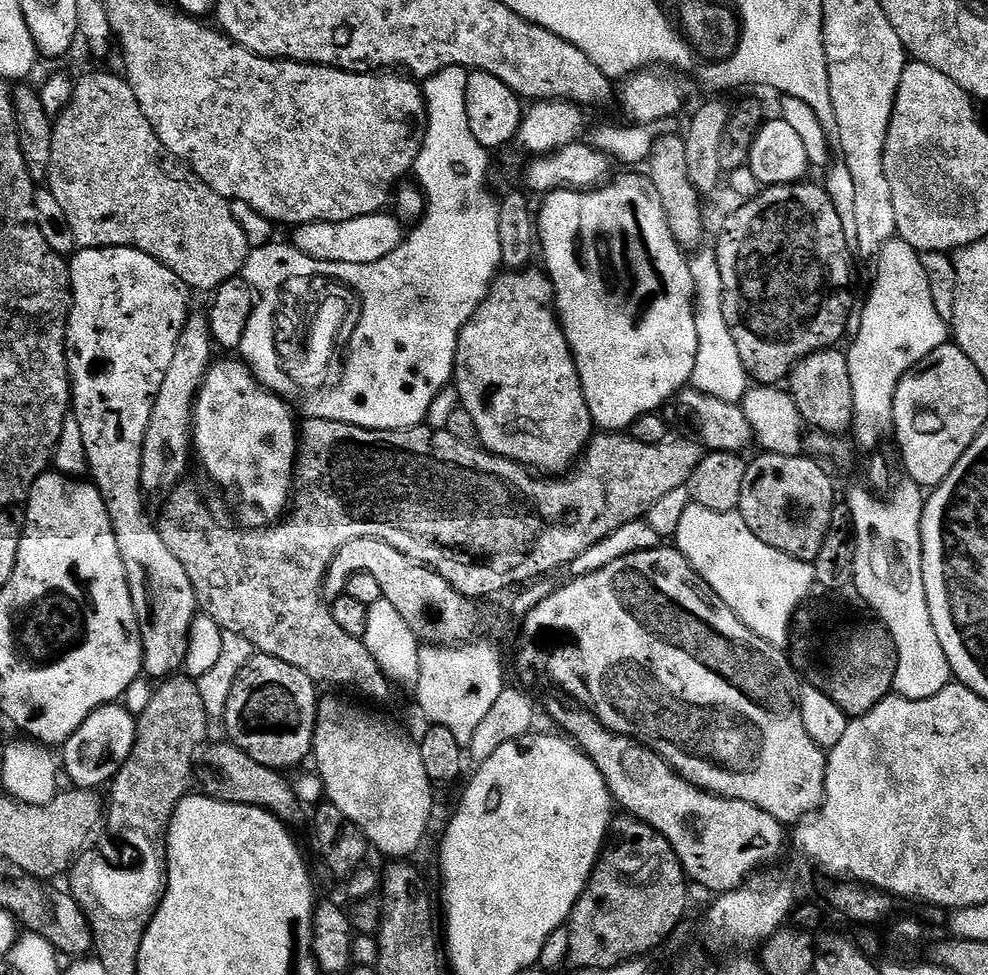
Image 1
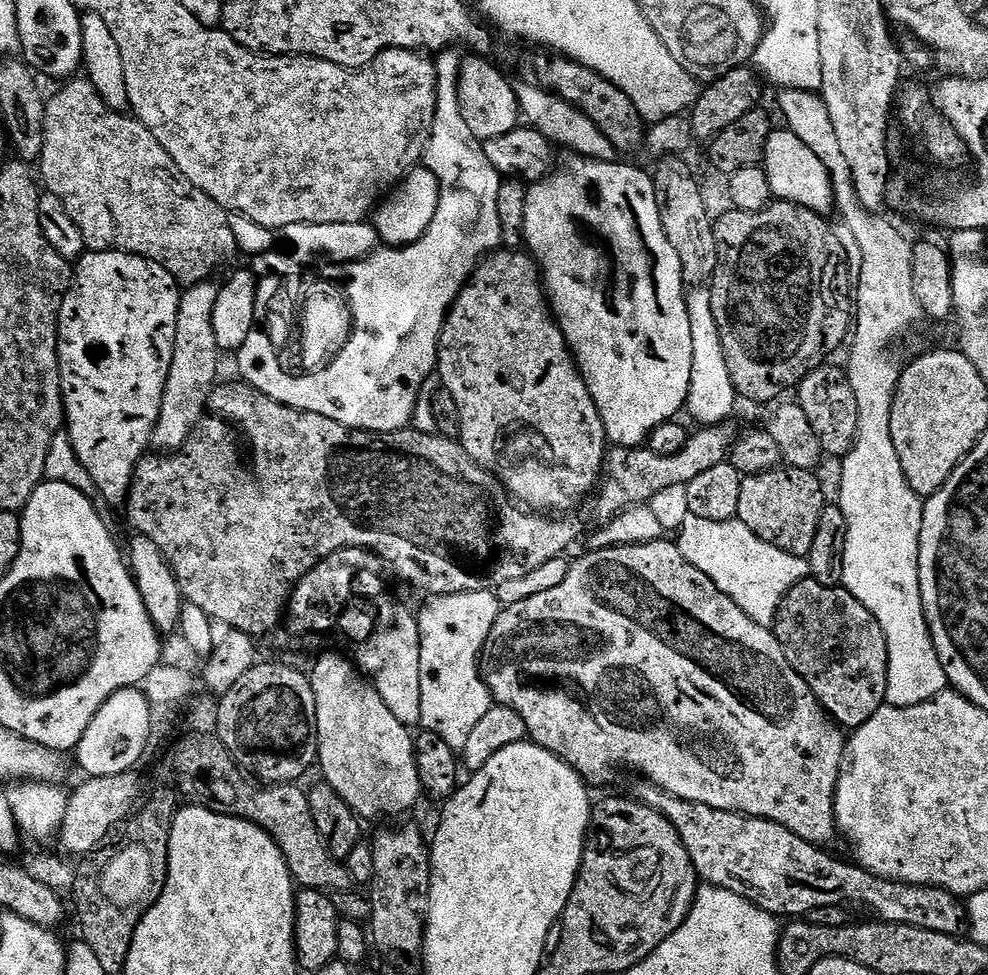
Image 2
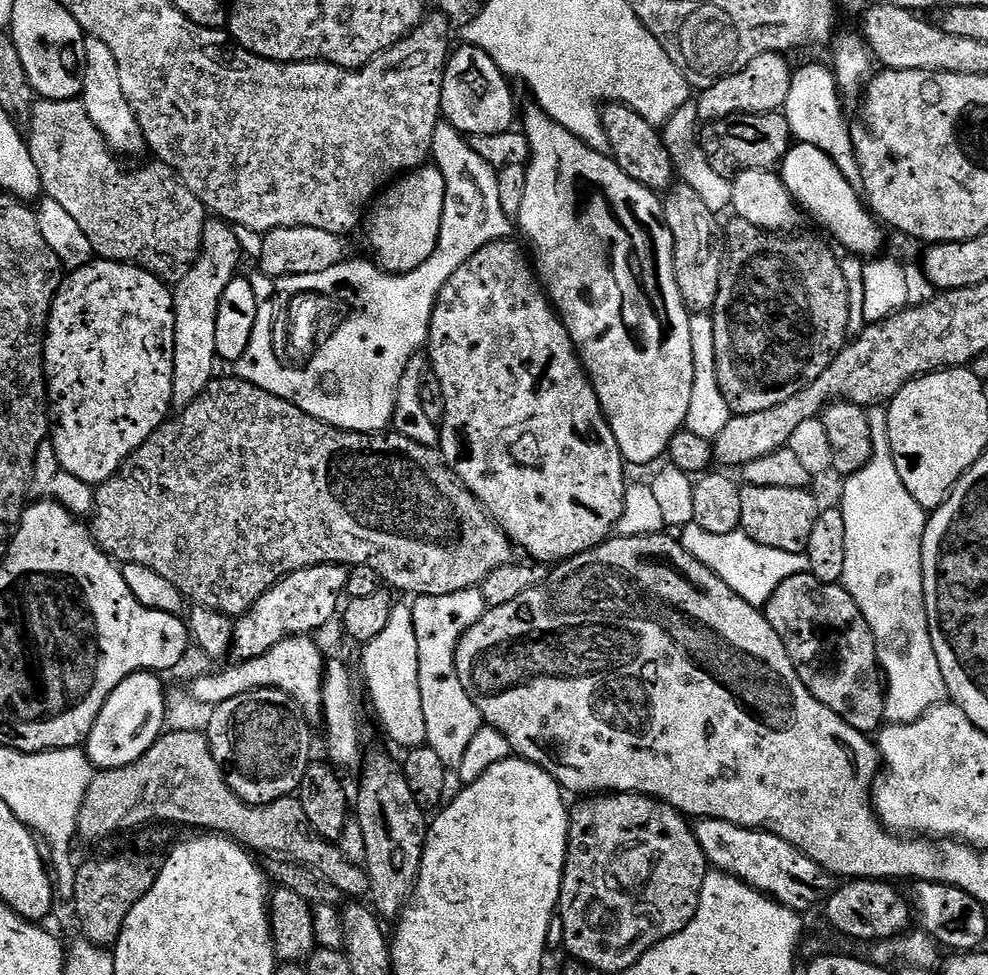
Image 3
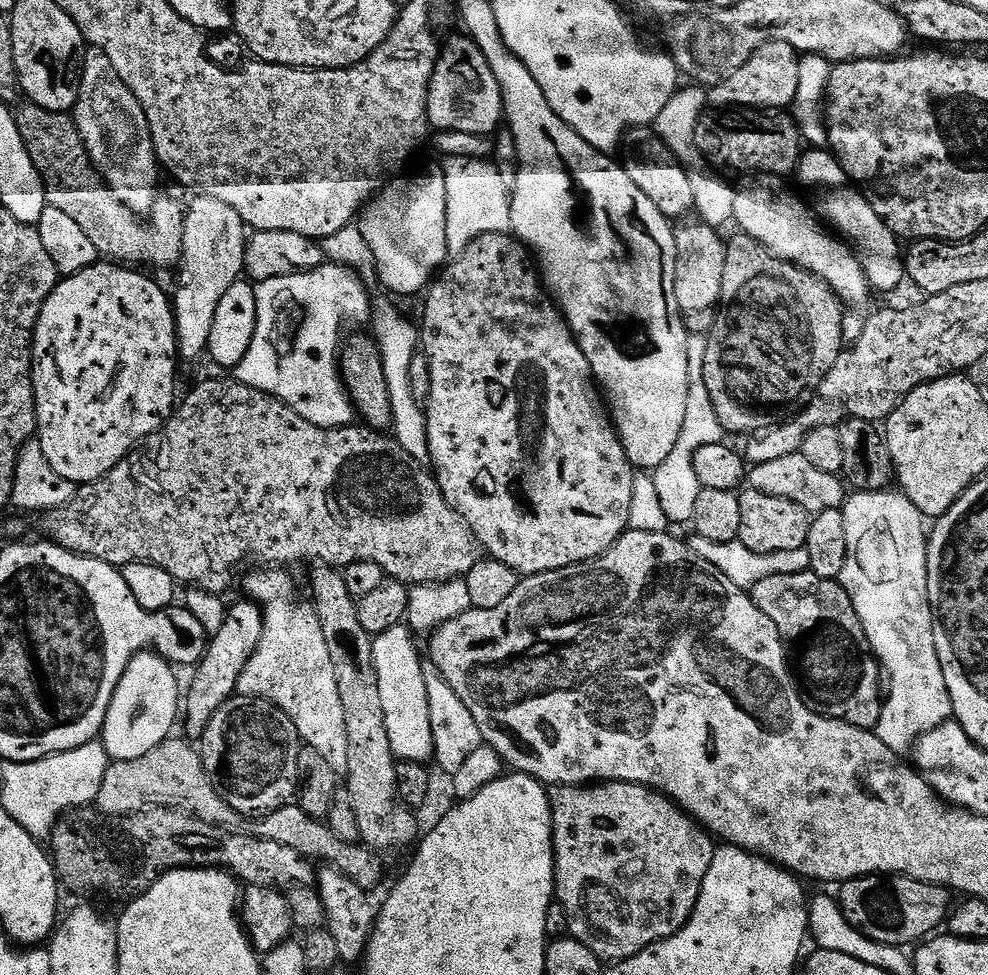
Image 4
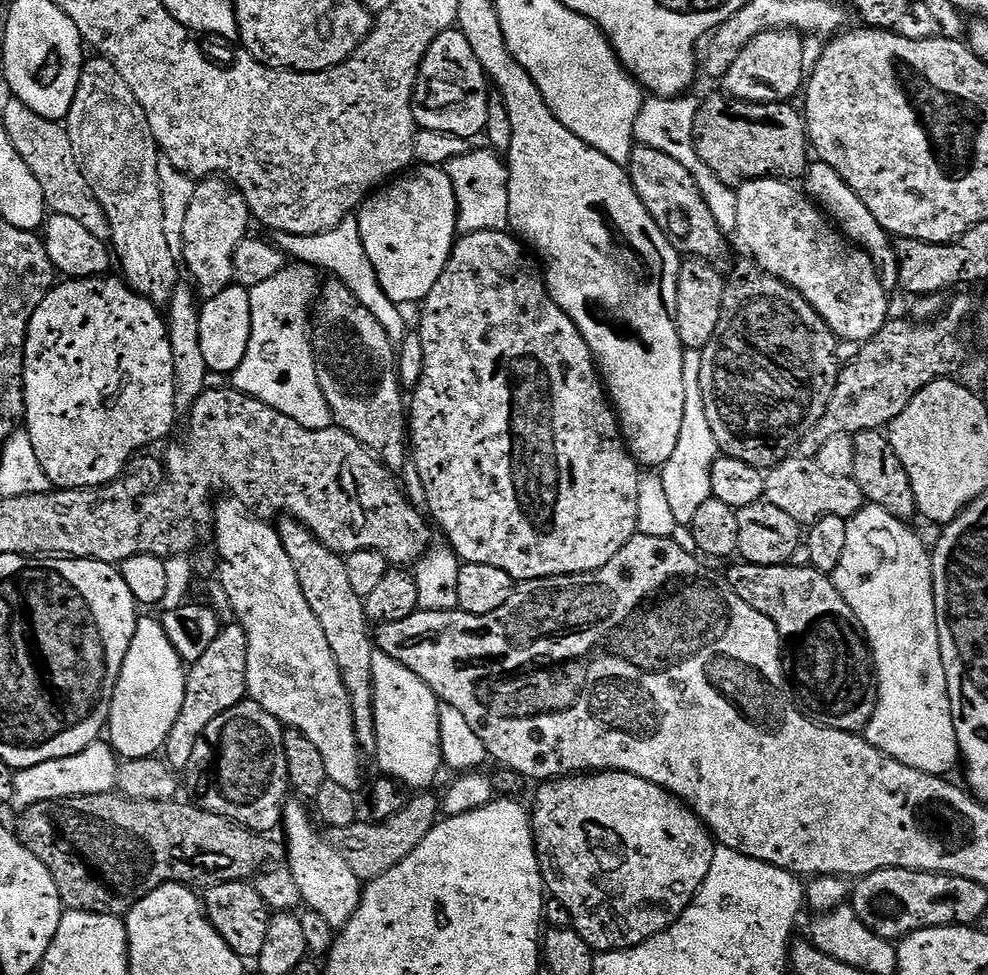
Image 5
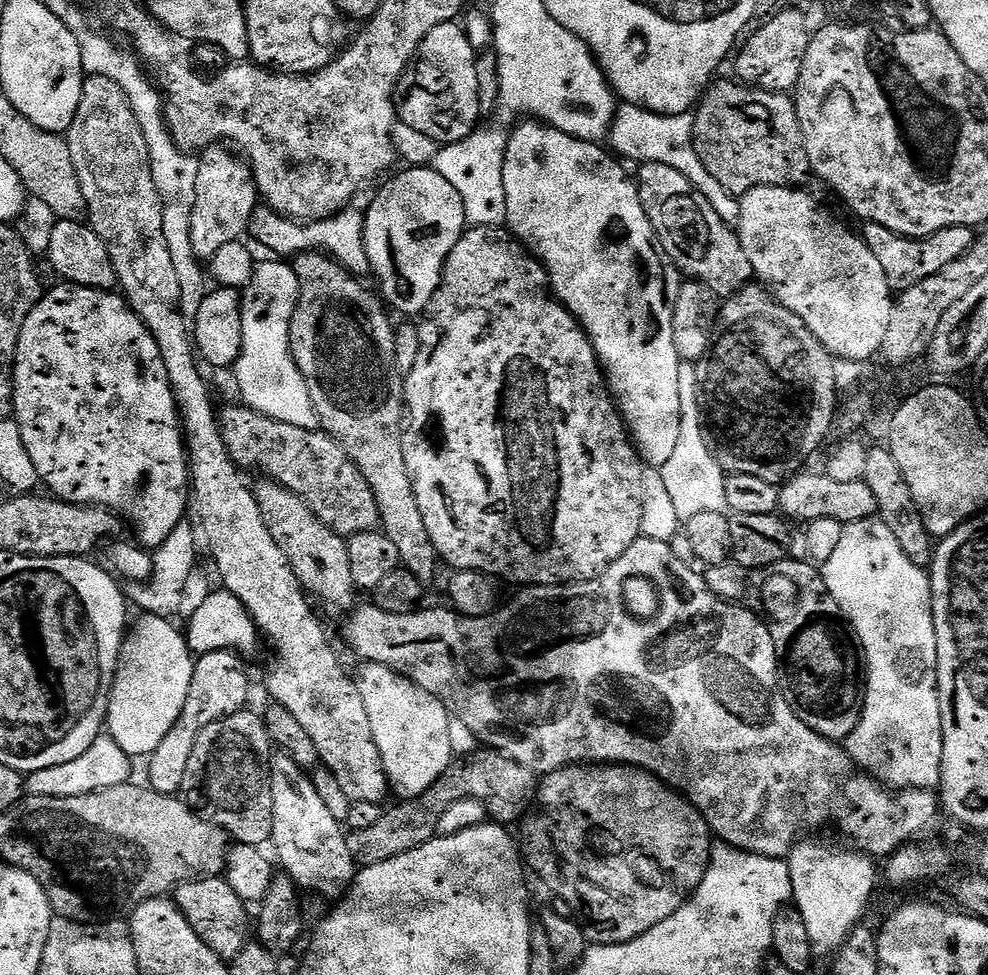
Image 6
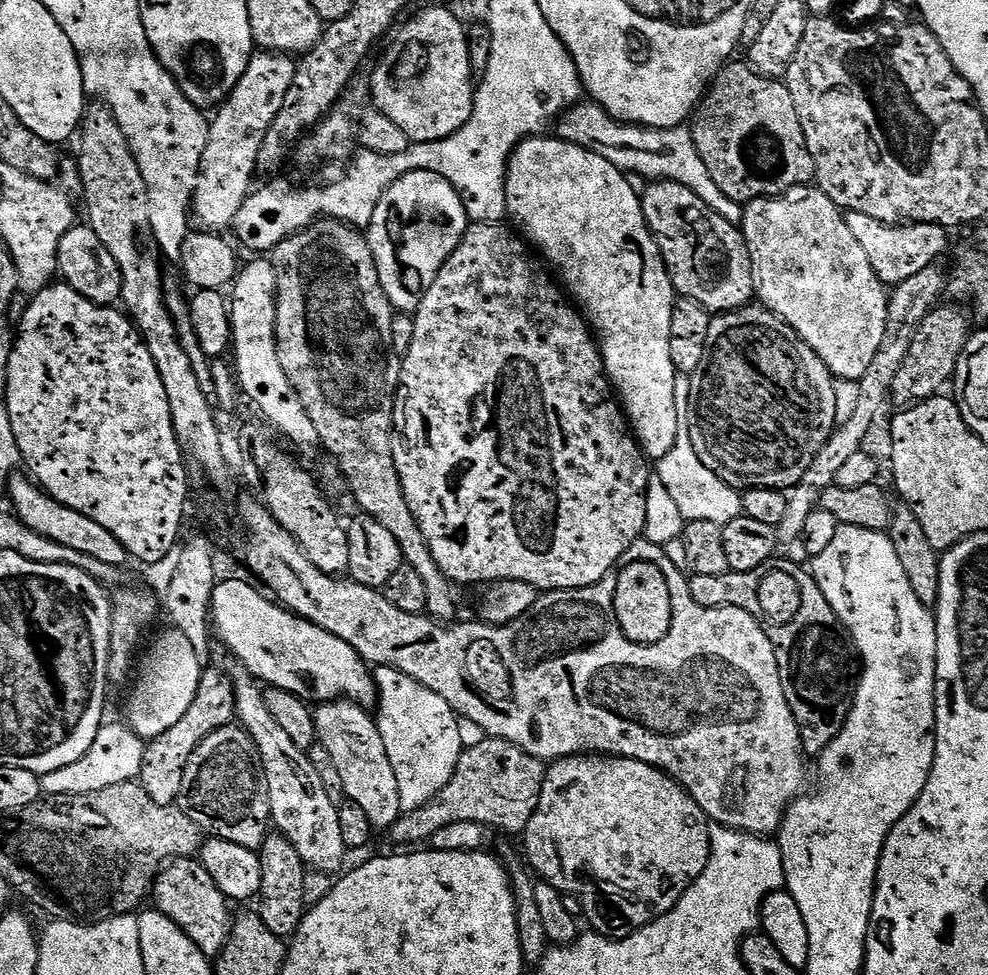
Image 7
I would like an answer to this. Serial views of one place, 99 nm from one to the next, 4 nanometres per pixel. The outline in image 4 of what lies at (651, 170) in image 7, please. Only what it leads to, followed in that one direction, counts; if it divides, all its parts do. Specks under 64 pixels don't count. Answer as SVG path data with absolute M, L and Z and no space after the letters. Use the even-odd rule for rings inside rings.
M700 86L684 87L677 87L675 94L670 98L670 102L666 102L662 114L658 114L654 131L662 138L662 142L666 142L668 149L676 155L677 161L687 169L690 178L690 190L694 190L695 215L700 215L697 217L711 228L724 230L727 224L731 225L733 223L732 215L734 214L736 188L733 185L728 185L724 180L719 180L716 176L707 176L702 169L696 168L699 164L702 164L702 157L700 151L696 149L694 134L698 130L700 117L704 115L709 107L708 93Z

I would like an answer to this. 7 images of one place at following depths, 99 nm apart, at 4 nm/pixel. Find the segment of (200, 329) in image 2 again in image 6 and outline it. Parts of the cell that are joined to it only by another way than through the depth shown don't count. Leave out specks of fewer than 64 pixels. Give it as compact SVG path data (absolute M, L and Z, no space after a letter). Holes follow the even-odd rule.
M213 146L199 157L199 162L190 242L194 246L194 254L201 261L208 262L218 254L218 250L222 250L222 246L240 240L248 232L248 223L258 207L258 193L251 168L235 151Z

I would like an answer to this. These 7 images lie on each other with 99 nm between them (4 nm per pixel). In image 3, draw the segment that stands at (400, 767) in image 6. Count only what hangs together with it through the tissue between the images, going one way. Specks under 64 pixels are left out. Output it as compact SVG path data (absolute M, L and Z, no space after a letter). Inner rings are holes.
M393 603L390 623L369 644L363 645L364 680L376 707L376 716L384 723L388 736L400 750L427 745L426 721L422 712L422 695L418 676L418 643L415 637L412 609L406 603Z

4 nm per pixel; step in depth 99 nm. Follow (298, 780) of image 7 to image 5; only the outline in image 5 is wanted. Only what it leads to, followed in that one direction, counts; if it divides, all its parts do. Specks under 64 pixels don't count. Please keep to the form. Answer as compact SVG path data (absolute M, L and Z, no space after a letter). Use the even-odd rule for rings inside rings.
M300 802L292 803L285 803L282 821L282 833L288 843L286 867L294 874L294 882L298 882L303 907L307 911L322 914L333 930L342 929L346 922L350 922L350 918L354 918L354 910L358 910L362 881L354 874L354 870L350 870L346 858L342 858L342 854L338 854L338 850L329 844L327 835L318 827L310 812L308 817L304 809L307 807Z

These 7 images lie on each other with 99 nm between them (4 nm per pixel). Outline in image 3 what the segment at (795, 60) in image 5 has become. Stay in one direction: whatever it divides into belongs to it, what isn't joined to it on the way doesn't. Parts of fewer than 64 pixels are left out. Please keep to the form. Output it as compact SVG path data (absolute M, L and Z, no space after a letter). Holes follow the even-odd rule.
M779 52L758 54L750 66L742 66L738 74L730 74L714 86L703 89L694 103L701 121L731 120L741 114L746 116L760 116L763 112L781 111L790 94L792 85L793 65L788 65L789 57Z

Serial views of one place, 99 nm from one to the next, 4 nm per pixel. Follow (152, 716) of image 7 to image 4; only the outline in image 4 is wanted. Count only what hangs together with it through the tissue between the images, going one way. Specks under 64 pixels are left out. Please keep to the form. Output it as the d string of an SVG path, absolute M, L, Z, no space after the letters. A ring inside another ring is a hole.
M152 650L139 652L126 666L126 674L118 682L114 690L114 698L106 710L102 743L112 760L129 760L130 758L142 758L142 754L150 754L154 746L169 739L173 735L172 727L177 727L178 717L182 712L182 684L176 681L177 669L169 664L163 656Z

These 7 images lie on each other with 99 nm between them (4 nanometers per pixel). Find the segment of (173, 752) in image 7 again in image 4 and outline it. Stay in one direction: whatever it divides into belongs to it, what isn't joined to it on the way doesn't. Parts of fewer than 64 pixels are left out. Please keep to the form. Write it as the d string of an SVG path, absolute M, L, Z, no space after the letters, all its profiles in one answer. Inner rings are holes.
M241 599L241 604L231 605L226 614L226 622L222 622L222 626L217 632L211 633L208 648L204 652L204 656L200 659L200 663L195 665L192 676L192 685L187 685L186 695L182 700L182 728L186 733L187 739L192 742L199 741L203 736L206 726L210 726L210 718L214 718L214 714L218 714L218 710L227 700L237 695L236 687L238 686L238 678L242 678L242 670L246 670L246 662L250 662L250 658L254 654L254 650L258 650L258 642L264 633L264 613L261 605L247 599Z

